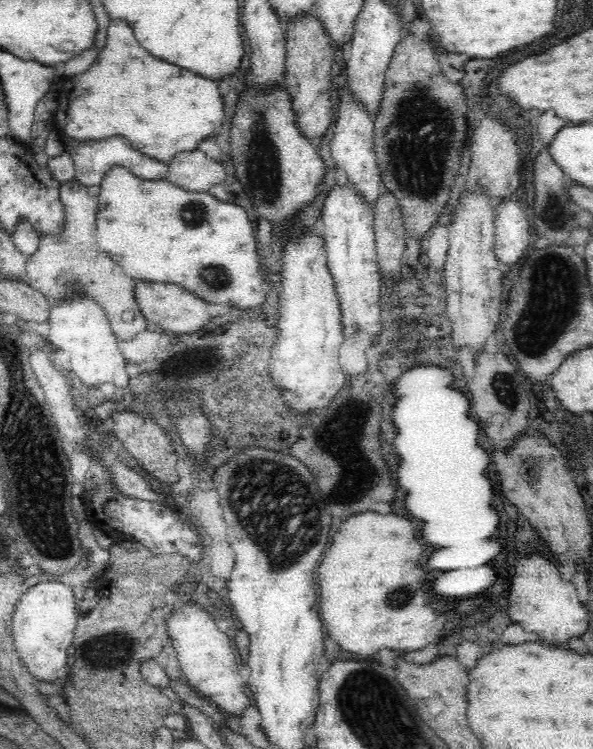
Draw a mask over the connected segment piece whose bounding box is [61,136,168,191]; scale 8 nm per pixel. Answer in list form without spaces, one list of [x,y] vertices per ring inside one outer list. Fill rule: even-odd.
[[[62,136],[62,144],[64,152],[70,155],[74,168],[76,170],[77,181],[84,186],[95,191],[100,184],[104,174],[112,168],[112,166],[123,166],[130,172],[133,172],[138,178],[146,180],[162,180],[168,170],[166,162],[160,162],[151,156],[146,156],[138,149],[132,148],[130,141],[122,136],[108,136],[103,140],[76,140],[75,138],[66,138]]]

